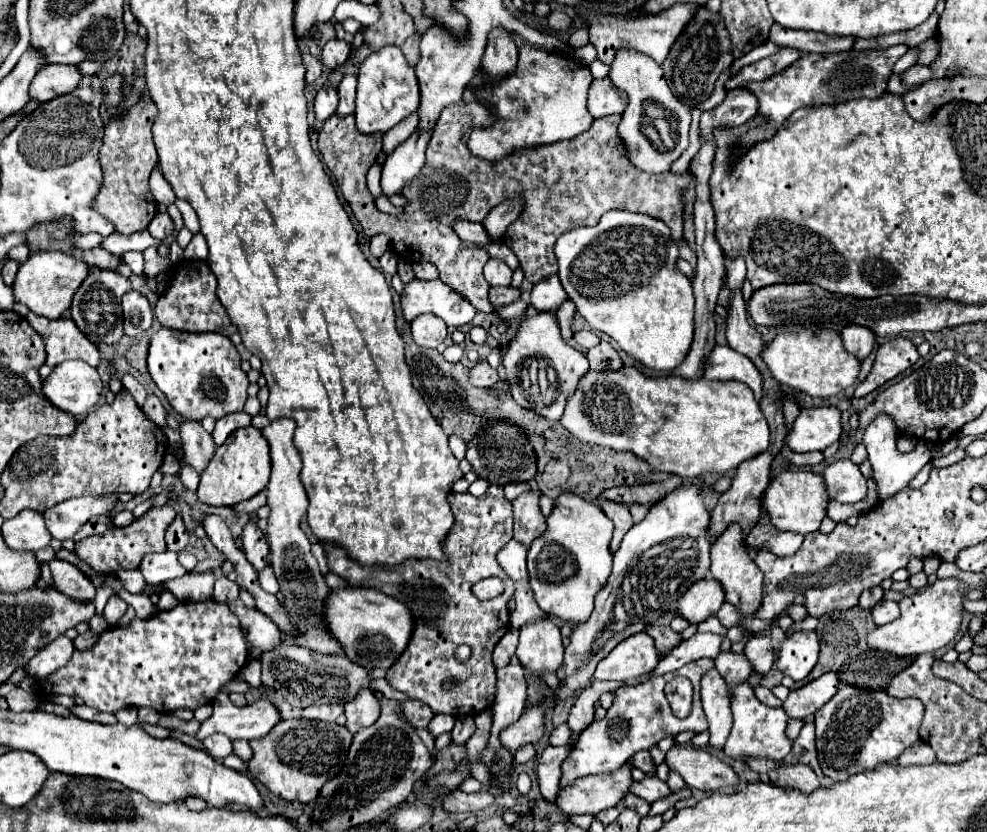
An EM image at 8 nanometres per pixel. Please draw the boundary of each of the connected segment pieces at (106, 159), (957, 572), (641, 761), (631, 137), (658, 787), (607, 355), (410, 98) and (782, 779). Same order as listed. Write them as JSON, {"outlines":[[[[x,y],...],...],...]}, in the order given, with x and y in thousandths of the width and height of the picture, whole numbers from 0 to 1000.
{"outlines":[[[[142,117],[124,141],[111,141],[105,157],[105,174],[101,179],[101,196],[105,203],[105,220],[95,239],[95,251],[116,268],[122,280],[144,278],[152,270],[160,256],[160,244],[156,242],[150,218],[154,206],[160,201],[160,186],[154,169],[154,148],[160,138],[160,129],[152,117]]],[[[954,674],[954,677],[952,677],[952,684],[950,684],[950,694],[952,694],[952,696],[958,696],[958,694],[971,694],[971,696],[977,696],[977,689],[975,689],[975,684],[969,684],[967,677]]],[[[646,903],[642,910],[640,910],[640,917],[650,924],[655,931],[663,931],[663,917],[661,917],[661,910],[659,910],[659,903]]],[[[626,59],[616,88],[618,97],[636,114],[636,129],[630,138],[626,160],[638,184],[640,196],[655,208],[673,208],[695,181],[701,136],[681,112],[671,81],[652,64]]],[[[665,931],[663,934],[652,934],[650,939],[640,939],[638,944],[638,953],[642,953],[644,958],[657,963],[657,965],[663,965],[671,958],[677,958],[679,956],[679,948],[673,939],[669,939]]],[[[608,412],[606,417],[596,422],[596,434],[598,434],[598,444],[628,444],[630,441],[630,431],[626,427],[624,419],[620,419],[616,412]]],[[[387,56],[379,61],[363,85],[363,107],[361,107],[361,153],[365,160],[391,160],[401,148],[419,136],[426,126],[426,107],[419,81],[411,78],[407,64],[399,56]]],[[[790,919],[778,927],[780,939],[784,944],[790,946],[798,946],[798,948],[809,948],[813,953],[821,953],[825,948],[831,946],[831,939],[827,934],[827,929],[819,922],[819,919]]]]}

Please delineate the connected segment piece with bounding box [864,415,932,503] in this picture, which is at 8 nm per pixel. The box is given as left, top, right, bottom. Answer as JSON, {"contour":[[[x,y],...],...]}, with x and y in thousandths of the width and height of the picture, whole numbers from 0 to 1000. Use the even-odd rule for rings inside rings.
{"contour":[[[890,499],[888,506],[883,506],[875,518],[875,532],[877,532],[877,540],[879,540],[879,552],[881,552],[881,556],[886,556],[883,559],[883,576],[886,576],[888,588],[890,588],[890,605],[906,597],[916,585],[920,585],[920,581],[926,576],[926,571],[944,549],[940,544],[940,532],[930,530],[930,535],[922,544],[912,544],[910,537],[908,537],[908,528],[910,528],[910,518],[906,513],[906,506],[898,499]],[[888,556],[894,556],[894,559],[888,559]]]}

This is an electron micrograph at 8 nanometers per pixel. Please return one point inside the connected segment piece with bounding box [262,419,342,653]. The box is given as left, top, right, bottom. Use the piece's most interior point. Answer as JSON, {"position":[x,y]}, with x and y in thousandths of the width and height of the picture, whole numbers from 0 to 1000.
{"position":[304,697]}

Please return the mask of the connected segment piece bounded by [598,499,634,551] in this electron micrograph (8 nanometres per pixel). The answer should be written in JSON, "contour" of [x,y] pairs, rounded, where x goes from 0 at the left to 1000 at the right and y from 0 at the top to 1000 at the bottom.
{"contour":[[[606,602],[608,612],[622,626],[622,645],[620,645],[620,653],[618,653],[618,660],[624,662],[630,653],[630,645],[636,641],[636,636],[642,631],[640,626],[640,619],[636,614],[636,607],[626,607],[624,602]]]}

